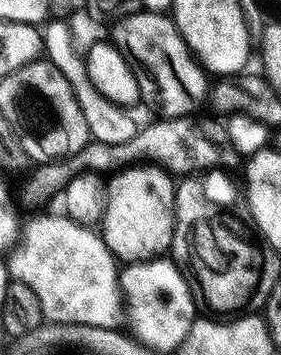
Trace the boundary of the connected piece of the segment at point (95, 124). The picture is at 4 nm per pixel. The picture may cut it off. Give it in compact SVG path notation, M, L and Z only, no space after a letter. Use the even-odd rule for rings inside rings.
M63 18L53 19L45 22L42 27L44 37L43 54L47 62L53 63L70 81L70 87L74 89L74 95L78 97L78 107L82 109L82 117L86 117L86 129L93 140L108 144L122 144L130 141L136 136L138 122L132 116L131 110L114 105L94 89L94 81L90 81L90 73L84 64L85 56L76 52L76 43L72 40L72 31L67 27Z

